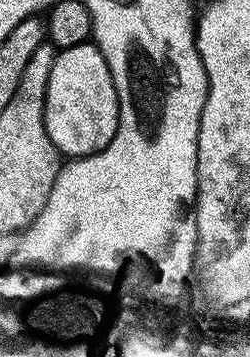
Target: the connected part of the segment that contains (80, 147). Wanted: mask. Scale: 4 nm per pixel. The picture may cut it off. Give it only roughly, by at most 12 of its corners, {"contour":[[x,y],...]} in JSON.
{"contour":[[90,41],[54,55],[49,140],[75,159],[103,151],[119,90]]}

